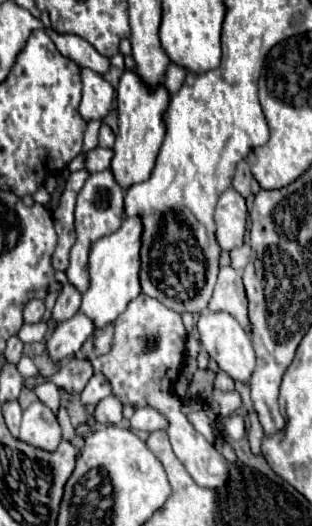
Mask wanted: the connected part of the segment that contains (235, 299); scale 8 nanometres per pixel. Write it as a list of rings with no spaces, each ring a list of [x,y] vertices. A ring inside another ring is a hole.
[[[223,267],[219,271],[219,279],[217,279],[209,309],[231,313],[243,325],[243,329],[249,331],[247,297],[245,297],[245,289],[243,289],[243,281],[241,281],[239,271],[235,271],[231,267]]]

